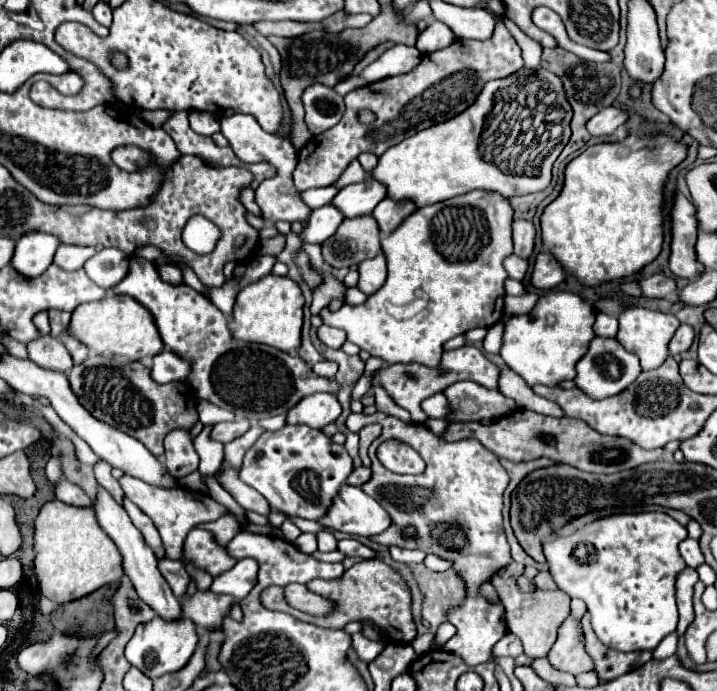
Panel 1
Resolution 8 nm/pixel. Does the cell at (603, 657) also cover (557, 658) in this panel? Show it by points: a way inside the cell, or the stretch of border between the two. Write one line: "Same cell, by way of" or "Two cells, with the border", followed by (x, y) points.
Two cells, with the border (579, 625), (581, 633), (584, 636), (585, 650), (586, 653), (591, 657), (591, 660), (593, 661), (594, 670)

